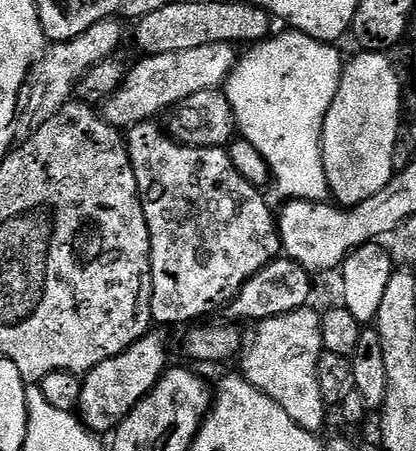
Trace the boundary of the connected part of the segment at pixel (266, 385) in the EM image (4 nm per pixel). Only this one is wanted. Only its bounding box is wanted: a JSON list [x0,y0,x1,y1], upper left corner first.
[240,306,328,434]

